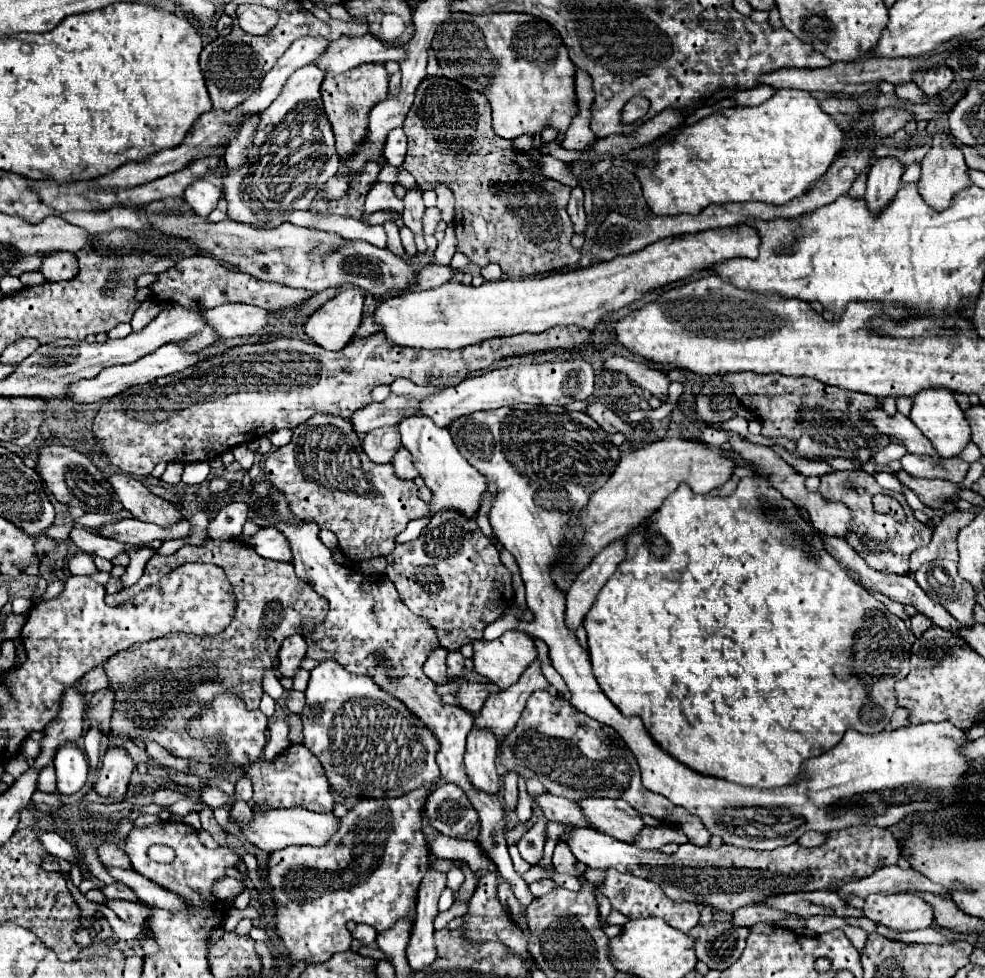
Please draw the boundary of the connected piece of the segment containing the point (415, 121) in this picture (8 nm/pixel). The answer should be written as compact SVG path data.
M425 77L415 91L415 101L405 117L403 131L409 139L403 167L415 177L423 191L435 185L447 185L453 191L457 251L465 253L475 265L485 267L497 263L509 279L553 273L563 267L579 265L581 251L571 245L575 231L567 213L571 187L545 177L535 159L513 149L513 141L493 133L491 105L483 93L471 91L447 77Z

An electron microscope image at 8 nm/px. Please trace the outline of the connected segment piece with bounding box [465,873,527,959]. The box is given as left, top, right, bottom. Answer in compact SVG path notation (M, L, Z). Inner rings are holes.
M491 873L481 877L481 885L477 885L469 901L465 931L471 941L501 941L527 959L527 941L521 929L501 909L501 903L497 901L497 877Z

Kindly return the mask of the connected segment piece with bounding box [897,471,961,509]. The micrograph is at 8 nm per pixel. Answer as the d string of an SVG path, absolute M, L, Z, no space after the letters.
M901 471L897 473L897 477L903 485L913 489L927 507L933 507L933 509L941 509L949 499L957 497L961 491L959 485L947 479L913 479Z

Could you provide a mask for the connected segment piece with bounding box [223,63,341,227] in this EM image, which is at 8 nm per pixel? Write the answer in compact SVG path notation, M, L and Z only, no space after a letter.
M315 63L297 69L279 97L261 113L249 163L237 173L225 173L223 197L229 205L229 219L255 227L279 225L285 221L279 213L309 209L321 185L339 171L341 159L335 153L335 135L321 101L323 77L325 71Z

